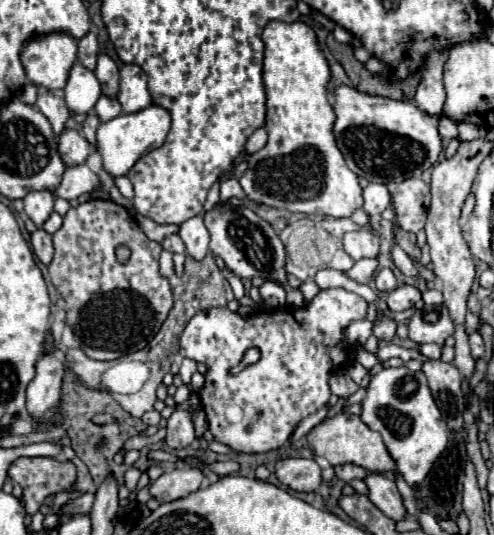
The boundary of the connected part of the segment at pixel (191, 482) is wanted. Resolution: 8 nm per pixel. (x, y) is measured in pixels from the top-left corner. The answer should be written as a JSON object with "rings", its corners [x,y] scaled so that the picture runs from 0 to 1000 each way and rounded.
{"rings":[[[401,873],[348,877],[348,880],[328,884],[320,899],[300,907],[300,914],[308,929],[316,929],[324,940],[336,940],[336,936],[368,933],[385,925],[389,918],[405,914],[409,895],[413,895],[413,884]]]}

